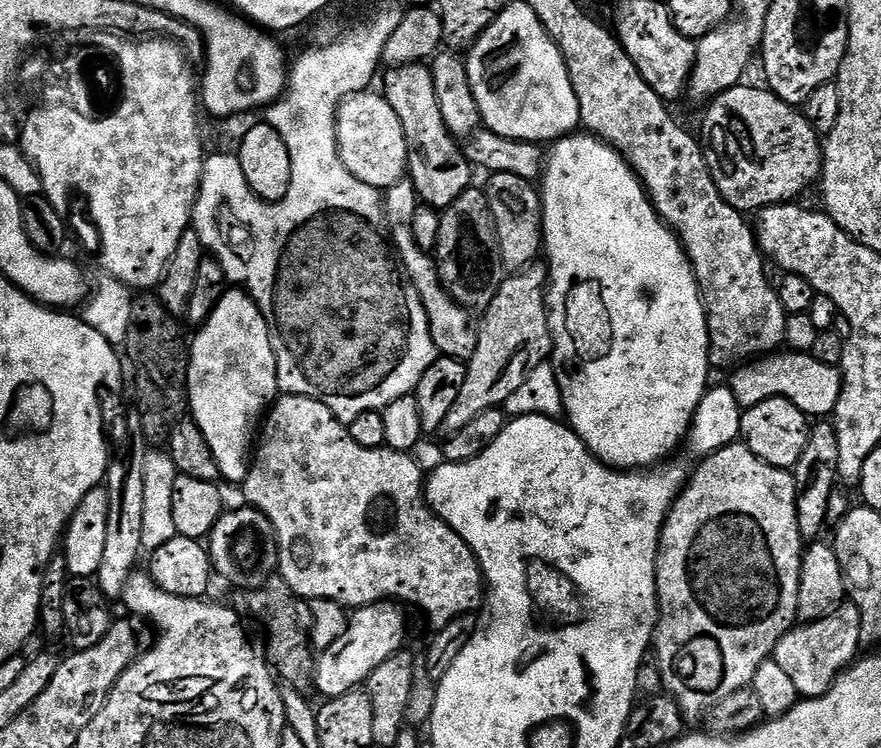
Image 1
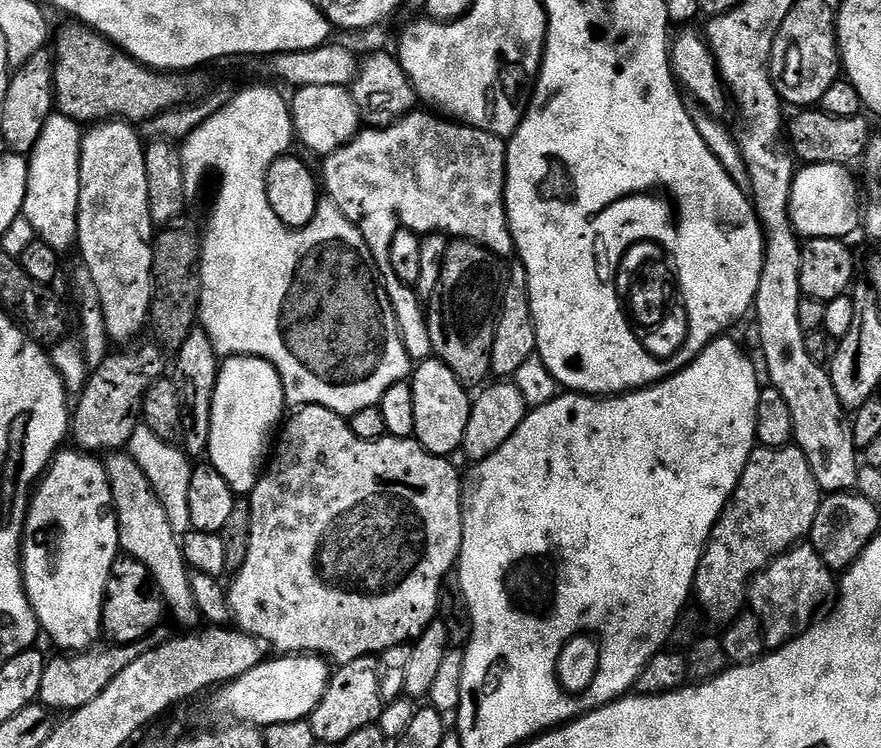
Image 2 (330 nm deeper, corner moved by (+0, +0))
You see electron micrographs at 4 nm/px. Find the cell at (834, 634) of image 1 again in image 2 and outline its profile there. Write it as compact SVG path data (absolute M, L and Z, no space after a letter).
M797 546L782 552L777 560L773 560L763 572L757 574L750 588L750 608L760 621L765 645L775 650L783 644L789 644L813 623L821 611L819 608L828 599L831 601L833 596L832 569L824 565L820 555L811 546Z

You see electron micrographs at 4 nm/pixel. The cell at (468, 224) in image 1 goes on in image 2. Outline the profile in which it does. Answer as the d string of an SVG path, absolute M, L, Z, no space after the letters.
M453 239L446 250L442 278L438 278L438 286L426 304L432 356L450 366L465 386L483 385L492 370L496 320L506 284L506 272L500 264L501 257L483 243Z

